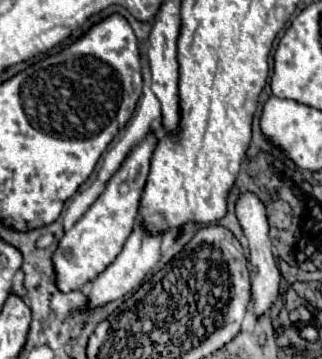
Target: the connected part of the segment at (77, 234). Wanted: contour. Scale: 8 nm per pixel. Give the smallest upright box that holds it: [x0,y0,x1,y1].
[53,132,159,292]

